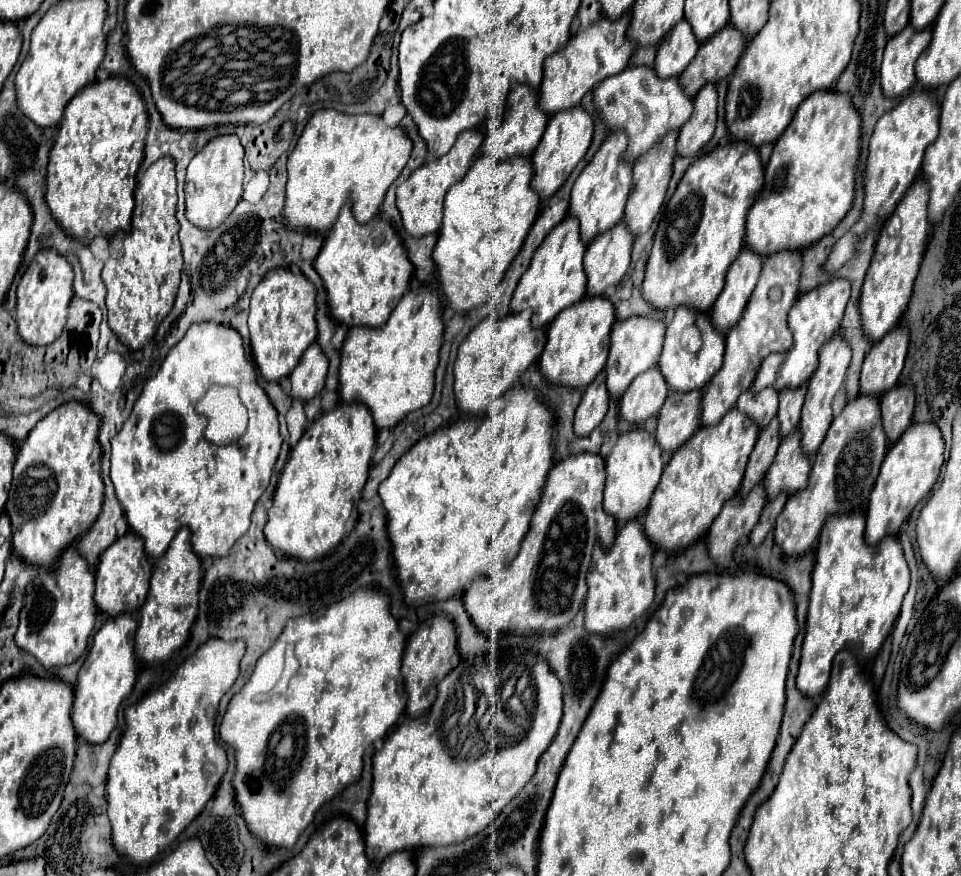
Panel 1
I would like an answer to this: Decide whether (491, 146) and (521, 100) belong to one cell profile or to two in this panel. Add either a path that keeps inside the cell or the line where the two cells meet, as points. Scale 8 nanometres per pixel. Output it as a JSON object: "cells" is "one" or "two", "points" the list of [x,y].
{"cells":"one","points":[[492,146]]}

